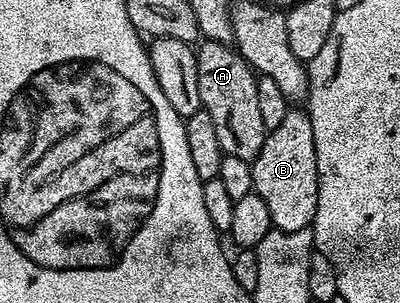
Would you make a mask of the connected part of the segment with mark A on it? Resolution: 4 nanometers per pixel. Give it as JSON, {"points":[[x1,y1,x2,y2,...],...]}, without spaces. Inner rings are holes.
{"points":[[204,40,196,48,196,61,198,90,202,94,200,107,203,112,210,114,210,118,214,118,218,146,222,146,225,156,251,162,258,150,262,150,262,142,266,135,258,107,257,73,240,57,235,47,213,40]]}

